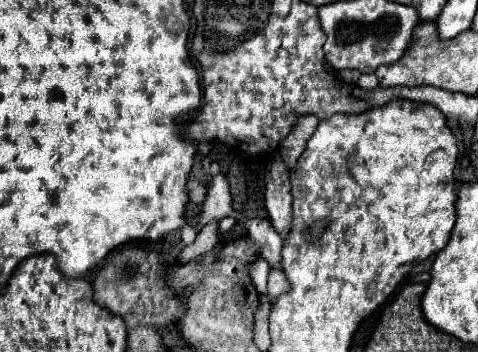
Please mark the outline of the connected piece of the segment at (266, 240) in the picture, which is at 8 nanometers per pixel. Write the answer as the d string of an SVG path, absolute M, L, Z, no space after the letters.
M252 217L244 221L244 229L248 231L248 235L252 235L252 241L258 241L258 245L262 247L262 257L268 261L270 267L278 267L282 261L282 239L276 233L276 229L272 227L268 217Z

